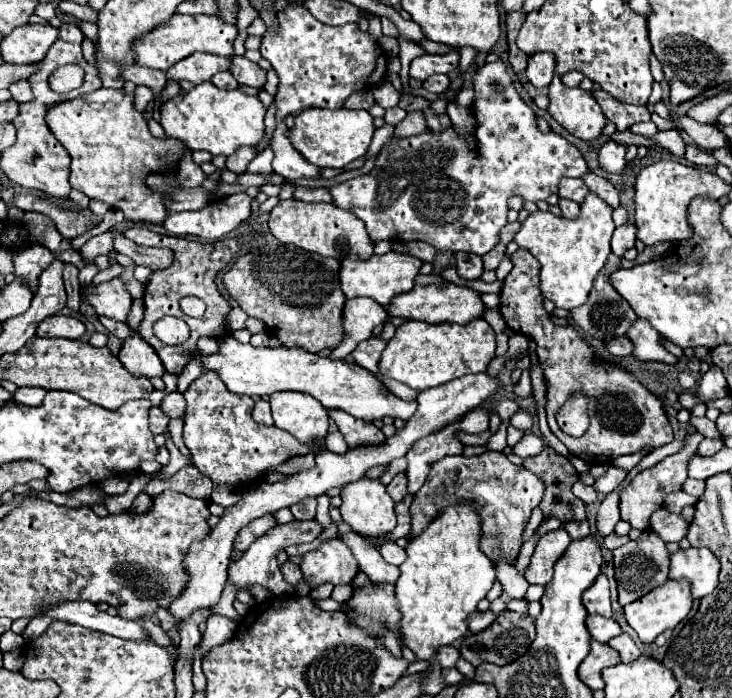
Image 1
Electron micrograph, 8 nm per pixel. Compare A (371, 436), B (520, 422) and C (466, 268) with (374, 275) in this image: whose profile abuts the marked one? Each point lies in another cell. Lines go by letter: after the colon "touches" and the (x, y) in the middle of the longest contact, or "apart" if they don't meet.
A: apart
B: apart
C: apart

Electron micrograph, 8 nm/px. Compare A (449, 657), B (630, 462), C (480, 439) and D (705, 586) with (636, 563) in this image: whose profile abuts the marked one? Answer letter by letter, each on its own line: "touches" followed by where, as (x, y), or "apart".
A: apart
B: apart
C: apart
D: touches (669, 566)

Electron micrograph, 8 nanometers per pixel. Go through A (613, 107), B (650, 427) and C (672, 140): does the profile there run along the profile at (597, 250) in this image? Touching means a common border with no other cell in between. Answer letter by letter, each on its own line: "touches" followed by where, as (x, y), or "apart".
A: apart
B: touches (540, 269)
C: apart

